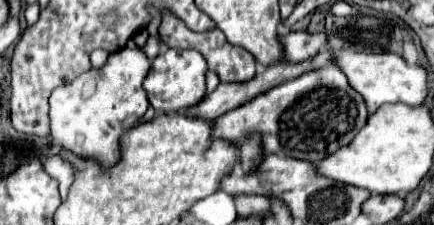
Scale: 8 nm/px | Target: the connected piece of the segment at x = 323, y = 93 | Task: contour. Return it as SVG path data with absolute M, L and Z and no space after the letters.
M330 65L324 69L314 69L312 73L304 73L298 79L278 85L278 87L270 89L268 93L244 103L242 107L224 113L222 117L216 119L212 137L240 143L250 133L260 133L266 153L288 155L288 157L316 163L316 161L322 161L324 157L332 155L336 149L350 145L352 137L356 137L356 133L366 125L366 119L368 119L368 109L364 105L364 99L360 97L360 93L356 93L348 85L348 79L344 77L344 73L340 69L336 69L336 65Z

